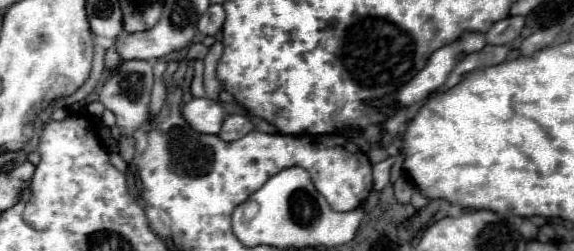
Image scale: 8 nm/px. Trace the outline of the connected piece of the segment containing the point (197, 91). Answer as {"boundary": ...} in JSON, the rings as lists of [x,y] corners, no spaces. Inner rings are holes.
{"boundary":[[[198,62],[196,66],[194,66],[194,80],[192,80],[192,86],[190,86],[190,92],[192,92],[192,96],[196,96],[196,98],[202,98],[204,96],[204,86],[202,86],[202,62]]]}

